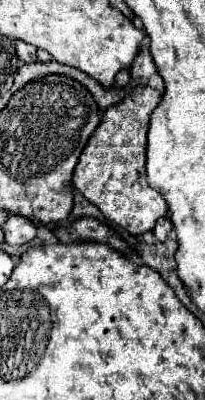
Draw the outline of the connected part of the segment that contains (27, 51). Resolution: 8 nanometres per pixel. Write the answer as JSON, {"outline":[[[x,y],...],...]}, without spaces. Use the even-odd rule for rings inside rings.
{"outline":[[[16,42],[16,54],[24,62],[34,62],[36,60],[36,48],[26,42]]]}

